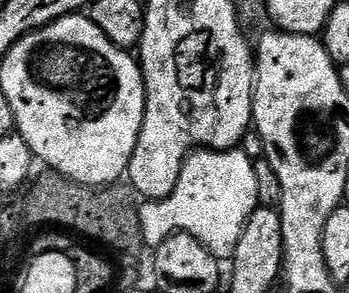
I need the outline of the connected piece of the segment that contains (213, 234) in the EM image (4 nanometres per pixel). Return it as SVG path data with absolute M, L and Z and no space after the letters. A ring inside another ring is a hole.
M198 149L185 160L183 169L179 173L179 181L175 189L166 199L155 199L140 204L141 208L141 237L146 248L156 249L167 237L178 233L195 237L209 250L218 261L232 260L235 249L239 245L239 237L243 237L243 229L251 217L251 213L258 207L257 182L255 181L254 160L247 158L240 149L227 151L211 151ZM227 162L229 167L221 167Z

